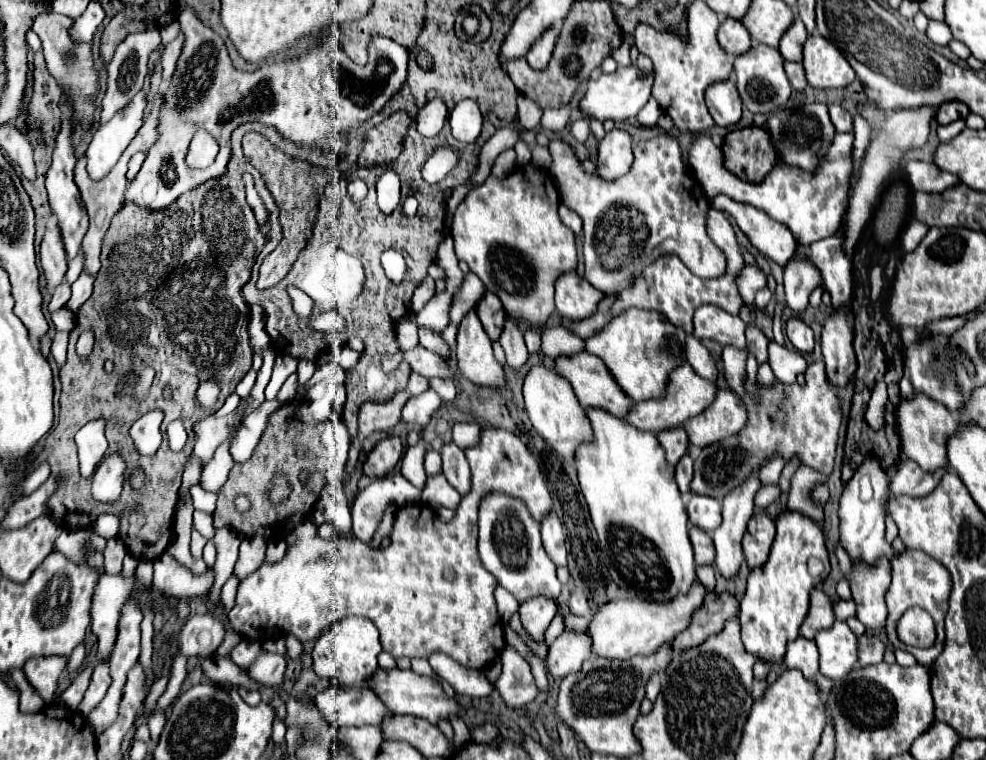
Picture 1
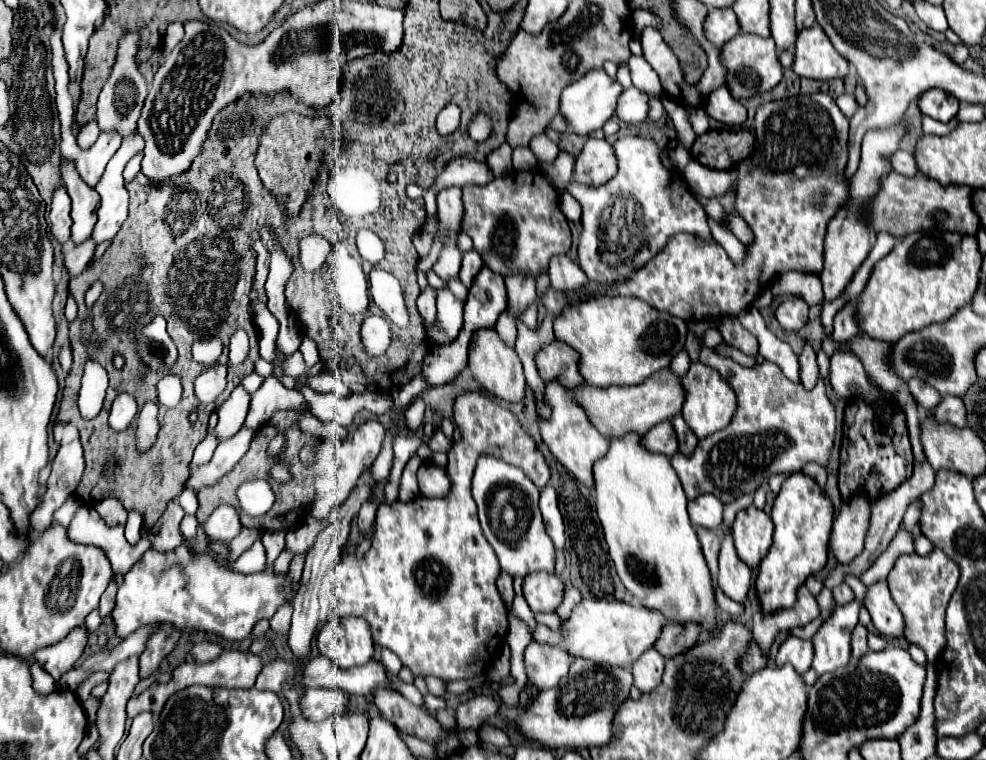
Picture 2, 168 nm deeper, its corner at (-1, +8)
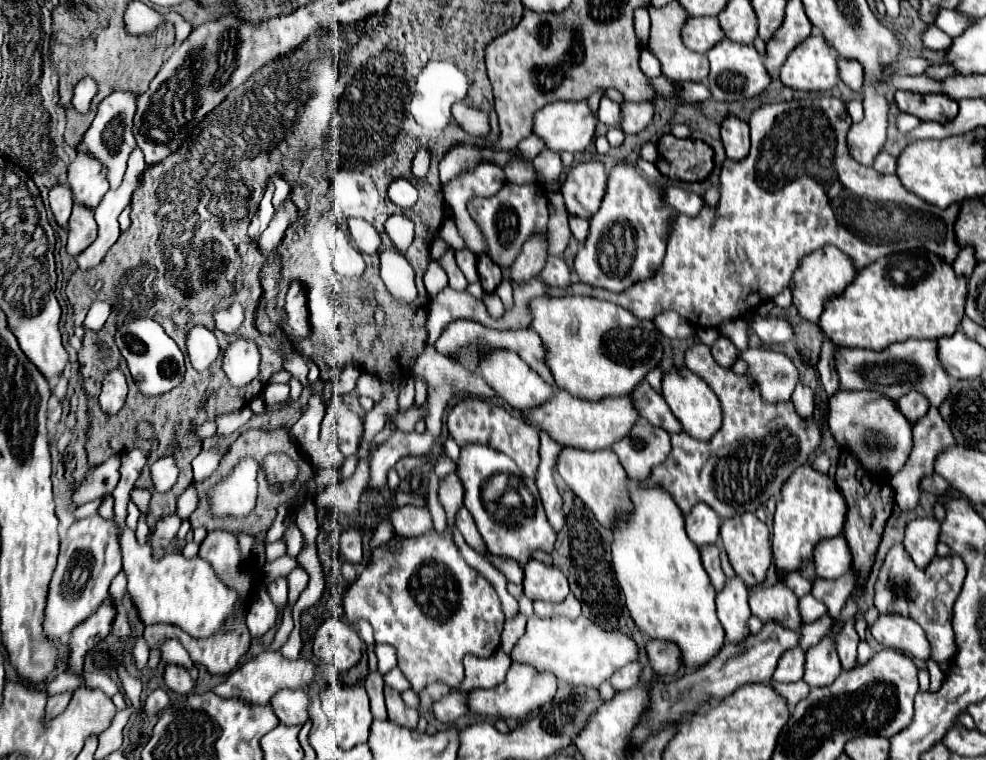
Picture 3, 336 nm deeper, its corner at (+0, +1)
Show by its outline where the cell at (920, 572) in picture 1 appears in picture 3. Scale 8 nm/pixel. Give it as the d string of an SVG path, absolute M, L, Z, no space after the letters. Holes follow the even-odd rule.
M898 542L888 550L886 560L878 572L878 580L874 586L874 606L878 608L880 614L900 614L916 620L928 634L928 640L932 644L932 660L950 662L956 654L954 630L952 630L952 606L962 588L964 576L966 576L966 566L958 554L944 558L936 556L926 568L918 568L910 560L908 552L902 548L902 542ZM952 576L954 576L954 584L952 584ZM938 584L946 584L948 590L940 588Z

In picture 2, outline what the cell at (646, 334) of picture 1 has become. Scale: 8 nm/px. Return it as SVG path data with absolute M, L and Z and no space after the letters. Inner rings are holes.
M601 295L571 305L555 317L555 335L579 351L579 371L585 381L607 389L607 385L639 385L651 373L669 367L671 359L685 347L687 323L635 297Z

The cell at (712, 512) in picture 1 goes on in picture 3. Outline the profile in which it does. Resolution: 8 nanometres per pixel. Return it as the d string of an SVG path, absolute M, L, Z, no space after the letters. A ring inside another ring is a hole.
M696 504L686 516L686 532L698 548L706 544L716 544L720 532L718 514L706 504Z

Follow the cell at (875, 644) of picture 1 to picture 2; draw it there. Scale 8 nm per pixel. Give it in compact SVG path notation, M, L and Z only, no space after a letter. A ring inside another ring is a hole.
M857 625L855 627L855 635L851 639L851 655L853 657L863 657L867 651L869 651L869 645L867 645L867 635L869 631L863 627L863 625Z

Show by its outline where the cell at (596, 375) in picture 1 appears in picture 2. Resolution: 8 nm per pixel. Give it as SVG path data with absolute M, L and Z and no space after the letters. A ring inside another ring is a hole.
M553 341L551 345L545 345L537 353L535 361L543 381L557 379L567 389L575 389L575 385L585 385L577 369L579 353L575 353L575 349L571 349L569 345L563 345L561 341Z

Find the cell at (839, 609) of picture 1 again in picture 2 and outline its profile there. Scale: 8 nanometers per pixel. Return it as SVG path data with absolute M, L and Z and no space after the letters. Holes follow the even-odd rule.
M823 589L823 591L817 595L817 603L819 603L821 611L833 611L833 609L835 609L835 599L833 599L831 589Z

